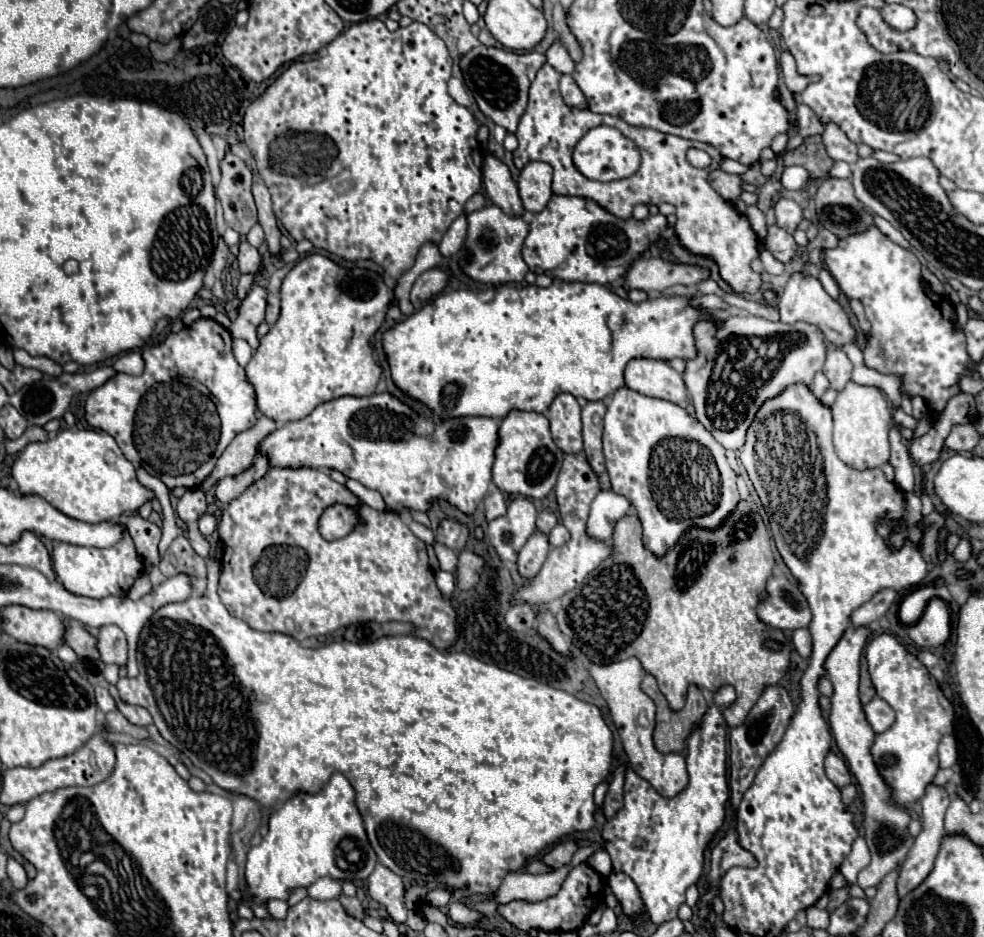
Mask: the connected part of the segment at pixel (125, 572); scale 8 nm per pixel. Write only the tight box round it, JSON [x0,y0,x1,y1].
[52,530,144,600]

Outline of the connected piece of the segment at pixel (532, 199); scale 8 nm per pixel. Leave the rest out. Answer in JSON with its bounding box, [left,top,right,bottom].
[518,162,552,212]

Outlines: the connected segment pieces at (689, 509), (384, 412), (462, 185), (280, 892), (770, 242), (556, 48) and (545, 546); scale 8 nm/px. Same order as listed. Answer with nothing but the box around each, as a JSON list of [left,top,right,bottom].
[[602,386,738,558],[260,392,498,514],[243,18,482,280],[246,772,376,906],[764,226,798,262],[546,42,574,74],[518,530,550,578]]

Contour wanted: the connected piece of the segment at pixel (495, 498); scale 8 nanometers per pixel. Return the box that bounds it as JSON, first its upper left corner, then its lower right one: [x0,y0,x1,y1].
[484,490,506,520]

